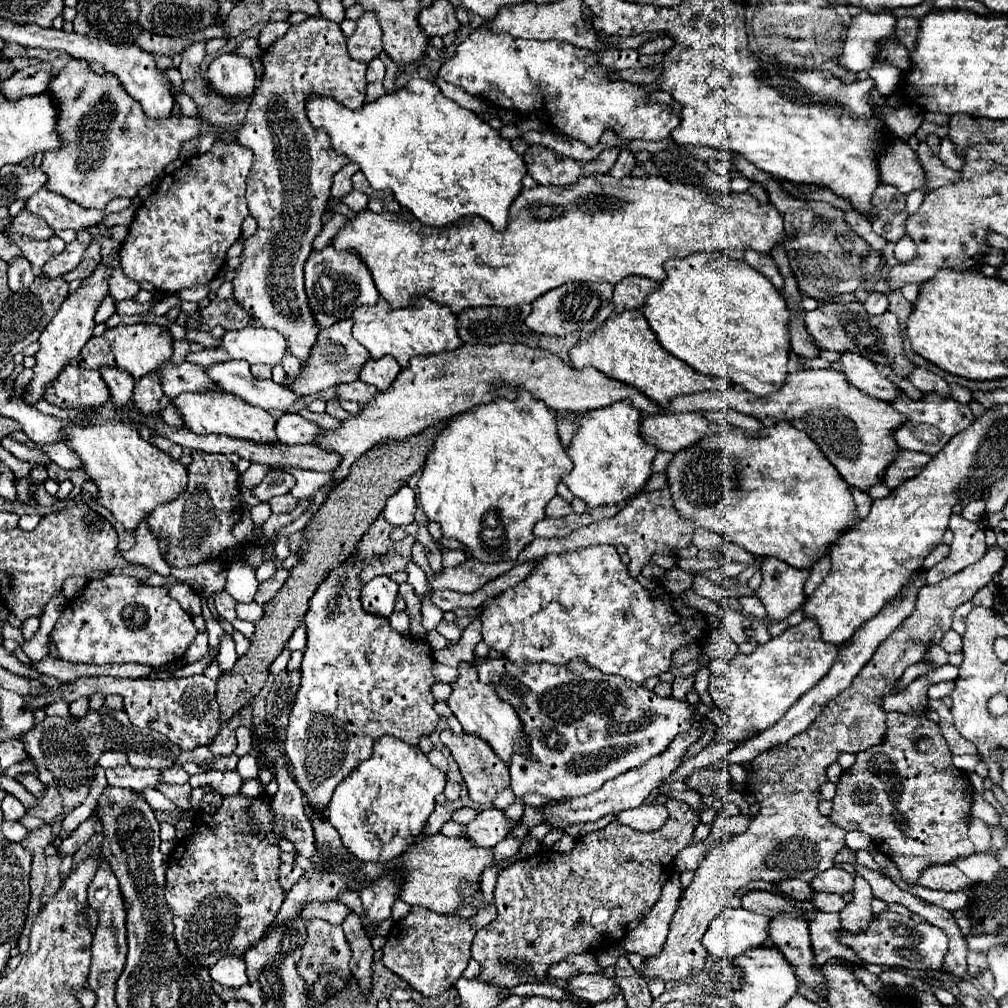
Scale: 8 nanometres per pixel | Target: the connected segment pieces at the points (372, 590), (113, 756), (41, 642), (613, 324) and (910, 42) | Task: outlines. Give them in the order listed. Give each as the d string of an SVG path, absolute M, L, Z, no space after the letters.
M375 577L363 585L361 603L367 613L389 617L395 607L395 599L399 593L399 585L389 577Z
M103 751L99 757L99 765L109 769L109 767L121 767L127 765L127 755L121 751Z
M39 629L31 641L25 641L25 643L21 643L21 649L25 651L25 655L27 655L31 661L39 661L39 659L47 657L45 631L43 631L43 629Z
M623 311L619 315L613 315L603 325L603 329L595 331L587 341L579 341L569 351L569 357L571 357L571 367L575 369L595 367L607 377L635 387L659 407L669 407L671 399L677 395L691 395L713 389L715 391L731 389L731 383L727 379L701 375L693 367L689 367L687 363L679 361L669 351L665 351L641 311Z
M905 17L897 21L897 37L899 41L913 51L913 47L917 45L917 35L919 35L919 21L913 17Z

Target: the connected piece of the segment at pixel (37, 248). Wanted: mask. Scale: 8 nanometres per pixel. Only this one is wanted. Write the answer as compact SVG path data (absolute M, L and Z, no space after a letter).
M7 235L9 241L13 241L21 251L23 251L23 257L31 263L33 267L33 273L39 275L41 273L41 267L45 261L49 261L51 257L59 255L63 249L65 249L65 243L53 235L51 239L47 241L37 241L33 237L25 237L25 235Z

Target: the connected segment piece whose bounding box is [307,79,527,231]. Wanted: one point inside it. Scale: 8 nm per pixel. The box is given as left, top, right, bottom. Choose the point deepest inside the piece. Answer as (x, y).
(441, 162)

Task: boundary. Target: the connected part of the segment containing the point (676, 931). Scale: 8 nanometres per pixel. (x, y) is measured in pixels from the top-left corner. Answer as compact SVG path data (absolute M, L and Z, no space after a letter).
M993 547L975 565L965 567L957 575L937 585L925 585L917 595L917 605L913 615L909 615L889 635L889 639L885 639L877 647L875 655L853 679L853 683L845 691L841 691L835 699L827 701L823 711L803 733L791 737L787 743L773 745L771 747L773 755L757 755L755 759L743 765L747 771L747 783L745 783L747 791L755 795L757 803L761 805L761 811L757 817L751 819L751 825L745 833L735 835L729 843L713 849L709 857L701 861L691 885L685 889L685 895L681 897L677 913L671 919L671 929L661 953L645 959L643 971L637 971L645 981L651 979L663 979L665 983L681 981L697 975L705 967L707 951L701 947L701 937L707 931L711 919L727 907L727 903L723 901L723 893L735 895L749 881L769 881L769 883L777 883L783 879L811 881L819 873L819 861L833 863L833 859L835 863L853 865L855 873L871 885L875 899L881 899L885 903L905 905L909 911L921 915L929 925L943 929L945 935L949 937L949 951L943 961L943 971L957 979L965 979L967 941L963 939L951 911L945 911L937 905L919 899L925 887L907 887L913 895L909 891L903 891L905 883L901 883L897 867L893 867L893 861L887 855L881 855L881 851L871 849L873 859L889 871L889 877L893 877L901 889L891 879L859 865L855 861L855 851L845 847L845 829L831 823L825 815L819 815L819 799L821 799L819 787L829 781L825 771L831 763L837 761L841 753L861 753L883 741L883 737L887 735L887 725L885 725L887 711L881 707L881 699L897 689L897 683L909 665L919 663L931 645L941 643L943 635L951 629L953 611L965 601L971 601L971 597L981 587L985 587L993 579L993 575L1001 571L1003 565L1005 565L1005 553L999 547Z

